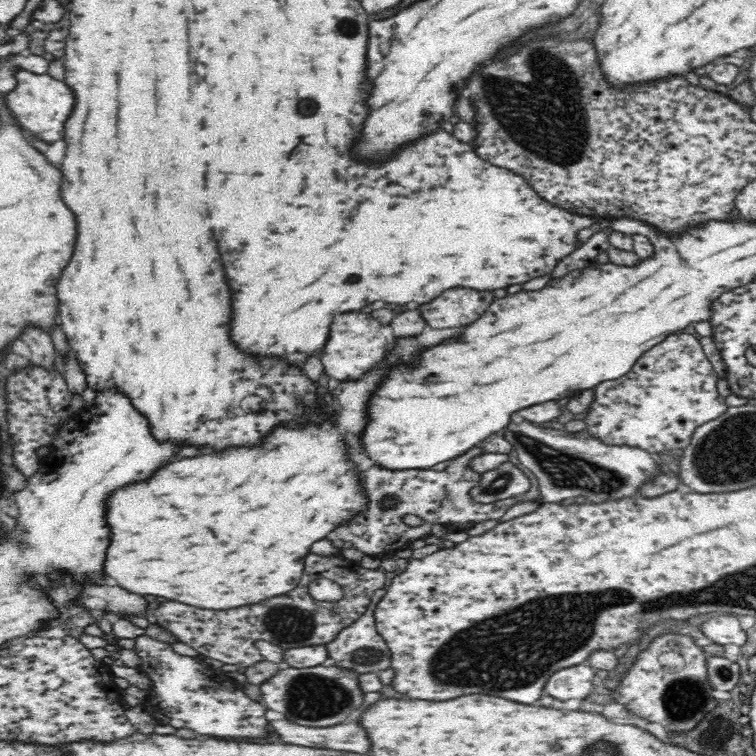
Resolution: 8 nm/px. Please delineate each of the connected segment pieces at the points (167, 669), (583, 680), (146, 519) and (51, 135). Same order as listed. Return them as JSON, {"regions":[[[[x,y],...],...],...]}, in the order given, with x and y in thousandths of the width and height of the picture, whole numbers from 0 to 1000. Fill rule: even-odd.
{"regions":[[[[183,841],[177,847],[180,865],[185,870],[181,884],[202,902],[197,913],[201,934],[212,939],[210,944],[220,947],[209,950],[206,955],[225,958],[230,963],[251,963],[257,968],[288,976],[347,976],[354,971],[349,937],[331,926],[320,913],[315,913],[307,898],[299,899],[299,894],[295,901],[283,898],[284,894],[270,878],[230,862],[217,849],[212,852],[196,841]]],[[[772,878],[746,884],[728,894],[720,913],[735,926],[757,926],[757,923],[770,926],[783,915],[783,907],[788,905],[786,892],[786,886]]],[[[500,487],[476,503],[450,505],[437,519],[447,529],[447,542],[434,548],[423,561],[365,563],[365,571],[354,574],[344,590],[299,593],[283,601],[243,606],[209,622],[196,638],[153,648],[143,664],[148,717],[138,746],[140,762],[177,786],[217,788],[278,807],[339,799],[349,791],[389,780],[397,770],[407,725],[450,693],[485,676],[485,653],[476,643],[463,598],[458,598],[466,595],[458,574],[479,577],[487,529],[511,495],[513,487]]],[[[19,90],[21,114],[5,124],[8,140],[16,146],[16,156],[24,159],[24,167],[29,172],[45,175],[48,183],[61,188],[74,188],[85,183],[85,161],[95,148],[98,140],[98,124],[95,119],[71,103],[50,103],[50,98],[34,98],[28,90]]]]}

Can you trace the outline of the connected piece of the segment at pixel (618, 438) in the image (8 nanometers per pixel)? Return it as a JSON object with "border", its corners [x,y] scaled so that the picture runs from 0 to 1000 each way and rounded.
{"border":[[[911,440],[886,442],[873,452],[873,455],[868,455],[868,458],[864,458],[860,463],[849,468],[849,471],[841,476],[840,483],[836,484],[836,489],[825,495],[824,499],[815,500],[815,503],[794,505],[794,508],[790,508],[786,513],[780,513],[784,517],[784,532],[778,538],[775,553],[770,556],[775,562],[772,571],[778,571],[784,579],[788,579],[802,589],[844,591],[857,597],[860,601],[868,599],[870,602],[886,597],[898,601],[914,587],[915,577],[921,574],[921,569],[923,569],[926,563],[946,557],[947,553],[952,553],[952,550],[958,550],[958,548],[963,545],[964,538],[960,536],[959,526],[955,525],[950,520],[950,515],[947,515],[950,503],[951,497],[944,489],[943,481],[937,476],[935,468],[931,466],[930,458],[923,447]]]}

